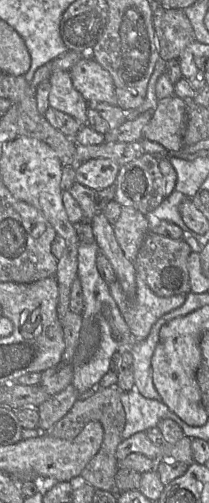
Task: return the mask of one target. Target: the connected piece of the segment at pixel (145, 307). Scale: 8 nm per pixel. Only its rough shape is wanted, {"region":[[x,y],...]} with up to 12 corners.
{"region":[[136,274],[134,300],[108,286],[135,341],[187,295],[159,297]]}

